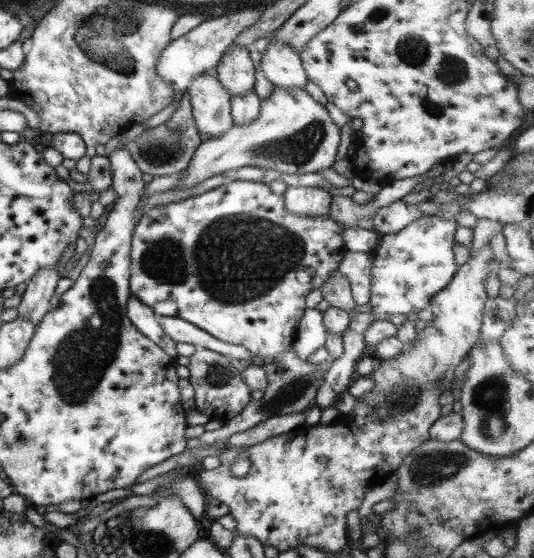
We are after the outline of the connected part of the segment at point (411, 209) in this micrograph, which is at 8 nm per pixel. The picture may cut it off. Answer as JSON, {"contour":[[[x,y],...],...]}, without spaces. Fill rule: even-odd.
{"contour":[[[393,197],[390,204],[379,208],[373,214],[372,228],[377,234],[394,234],[420,215],[422,213],[418,211],[416,204],[405,205],[402,201]]]}

